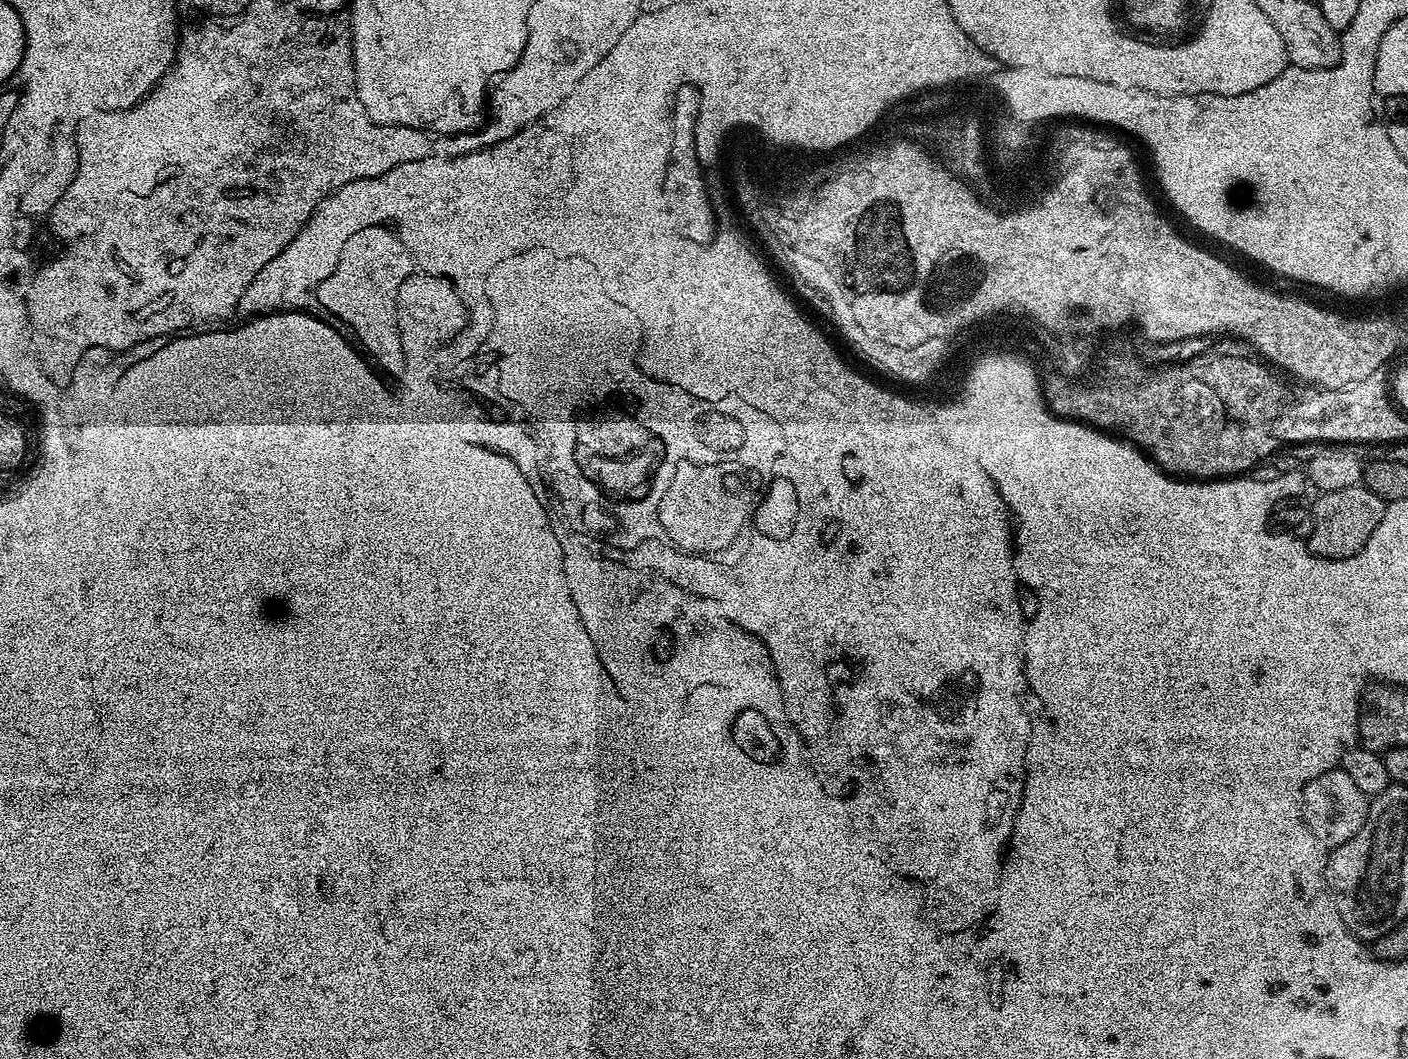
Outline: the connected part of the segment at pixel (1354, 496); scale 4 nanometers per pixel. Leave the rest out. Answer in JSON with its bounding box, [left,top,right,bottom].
[1306,484,1386,560]

